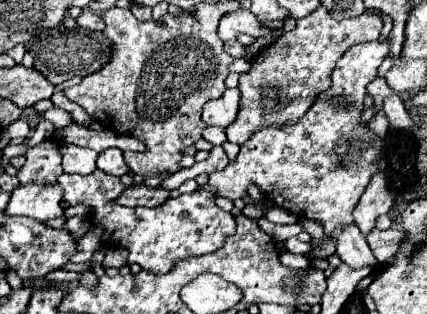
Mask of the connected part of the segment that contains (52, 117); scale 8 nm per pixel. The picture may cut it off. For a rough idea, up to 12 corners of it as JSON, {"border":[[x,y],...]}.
{"border":[[63,108],[45,112],[57,130],[73,124],[71,114]]}

